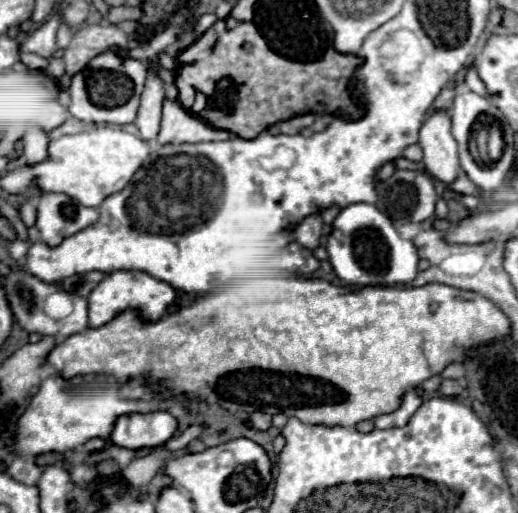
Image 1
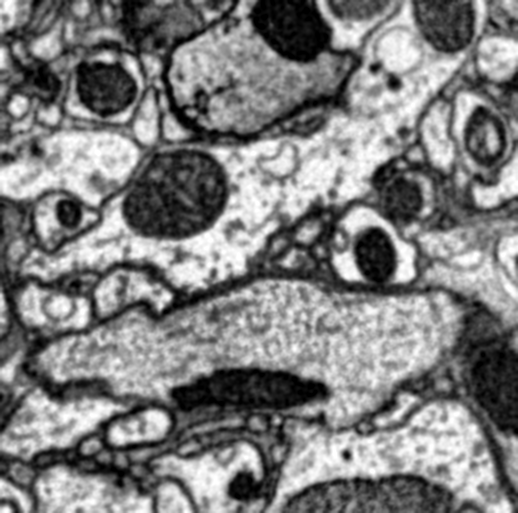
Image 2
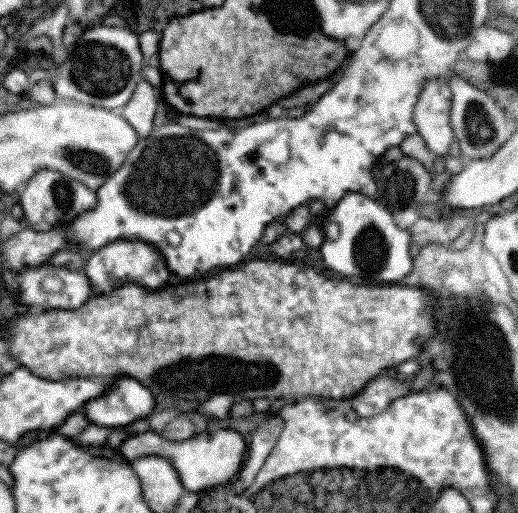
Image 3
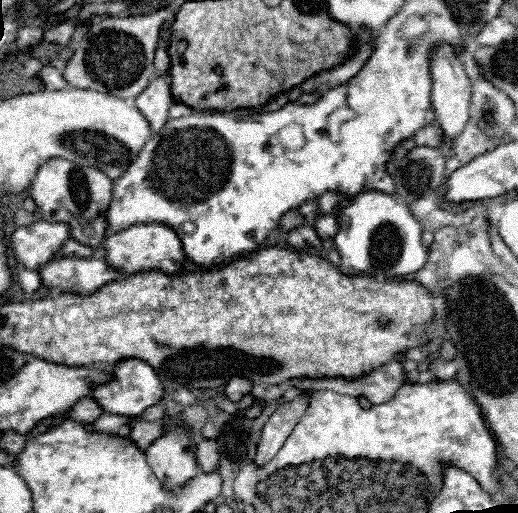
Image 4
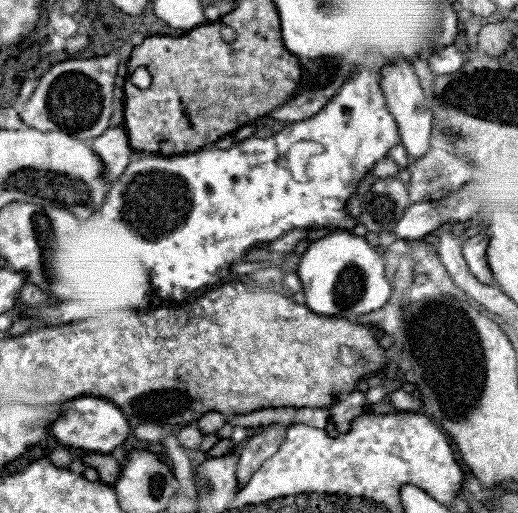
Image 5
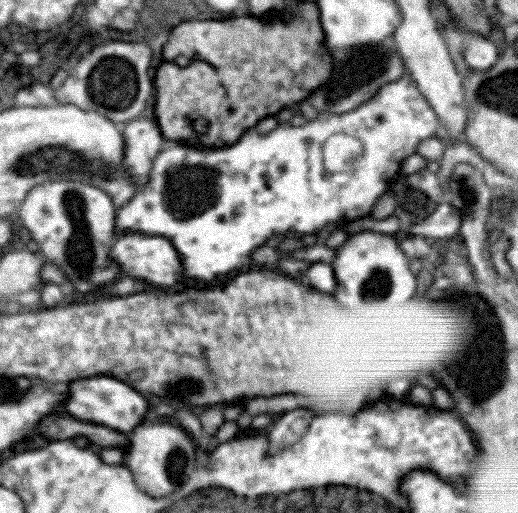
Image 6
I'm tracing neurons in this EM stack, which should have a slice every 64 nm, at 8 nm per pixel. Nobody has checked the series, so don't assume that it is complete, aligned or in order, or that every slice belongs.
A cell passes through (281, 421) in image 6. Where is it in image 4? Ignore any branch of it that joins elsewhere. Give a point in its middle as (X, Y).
(280, 425)

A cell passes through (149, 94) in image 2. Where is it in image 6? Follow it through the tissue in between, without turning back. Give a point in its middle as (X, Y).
(143, 138)

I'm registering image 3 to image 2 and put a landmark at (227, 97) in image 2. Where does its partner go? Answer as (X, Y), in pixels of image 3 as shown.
(225, 81)

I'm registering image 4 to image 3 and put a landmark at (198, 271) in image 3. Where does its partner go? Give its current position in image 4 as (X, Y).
(213, 261)

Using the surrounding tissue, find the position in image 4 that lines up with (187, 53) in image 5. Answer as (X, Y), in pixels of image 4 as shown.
(227, 15)

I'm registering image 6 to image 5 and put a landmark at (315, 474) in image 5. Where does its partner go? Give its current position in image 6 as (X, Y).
(335, 466)

